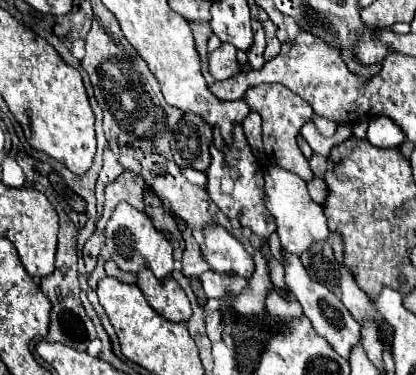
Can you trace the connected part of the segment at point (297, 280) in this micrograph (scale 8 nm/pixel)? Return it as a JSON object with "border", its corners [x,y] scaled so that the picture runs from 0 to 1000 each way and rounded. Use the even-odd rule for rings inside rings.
{"border":[[[680,675],[680,680],[690,691],[690,707],[685,707],[685,749],[690,749],[695,776],[704,781],[704,792],[724,808],[733,845],[748,851],[752,877],[800,925],[805,941],[815,941],[825,957],[839,957],[844,931],[863,915],[863,872],[868,867],[849,851],[849,840],[839,835],[839,824],[820,808],[820,797],[800,776],[781,771],[772,755],[752,749],[733,728],[733,712],[724,707],[719,685],[704,685],[700,675]]]}

